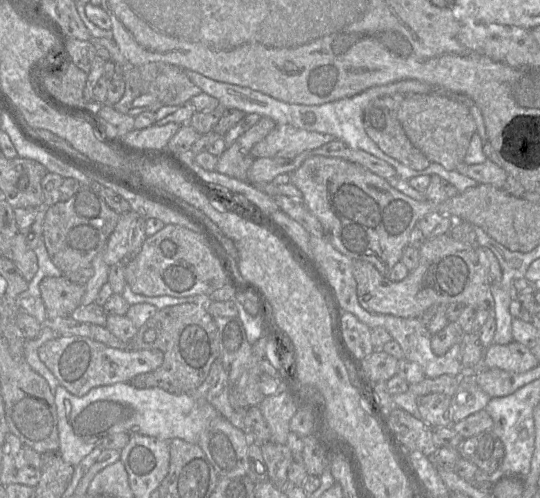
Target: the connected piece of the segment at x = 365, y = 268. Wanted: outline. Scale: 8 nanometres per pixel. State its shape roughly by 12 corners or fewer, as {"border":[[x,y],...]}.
{"border":[[449,233],[391,281],[354,261],[360,305],[419,318],[460,303],[493,310],[481,247]]}

